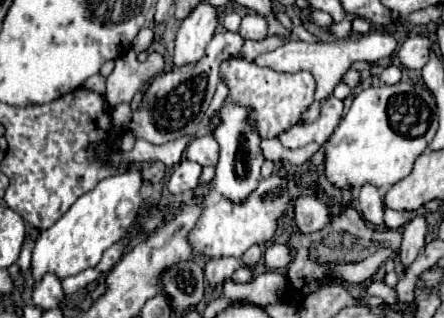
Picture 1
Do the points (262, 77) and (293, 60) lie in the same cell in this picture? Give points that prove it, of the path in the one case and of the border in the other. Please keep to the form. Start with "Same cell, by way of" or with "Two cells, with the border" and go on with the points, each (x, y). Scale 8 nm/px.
Two cells, with the border (254, 61), (258, 66), (268, 67), (283, 73), (296, 73), (302, 70), (310, 71), (316, 79), (316, 101)

